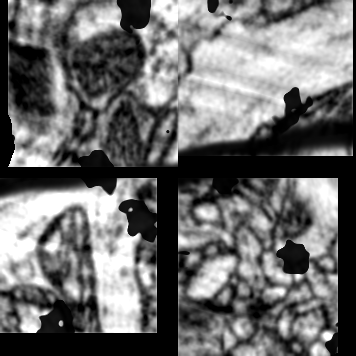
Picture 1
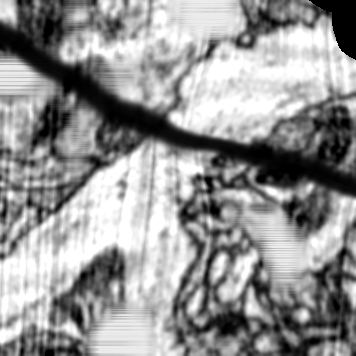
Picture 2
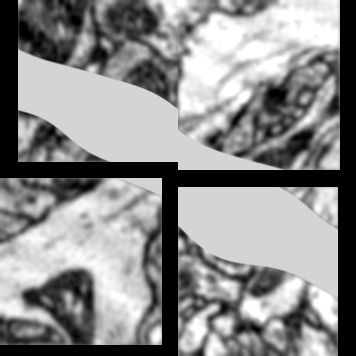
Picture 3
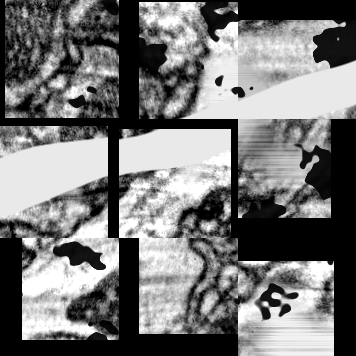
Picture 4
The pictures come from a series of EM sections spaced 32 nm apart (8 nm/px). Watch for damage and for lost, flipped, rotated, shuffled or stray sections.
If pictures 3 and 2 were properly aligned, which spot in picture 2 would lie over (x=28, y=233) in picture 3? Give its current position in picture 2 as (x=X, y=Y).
(x=67, y=204)

